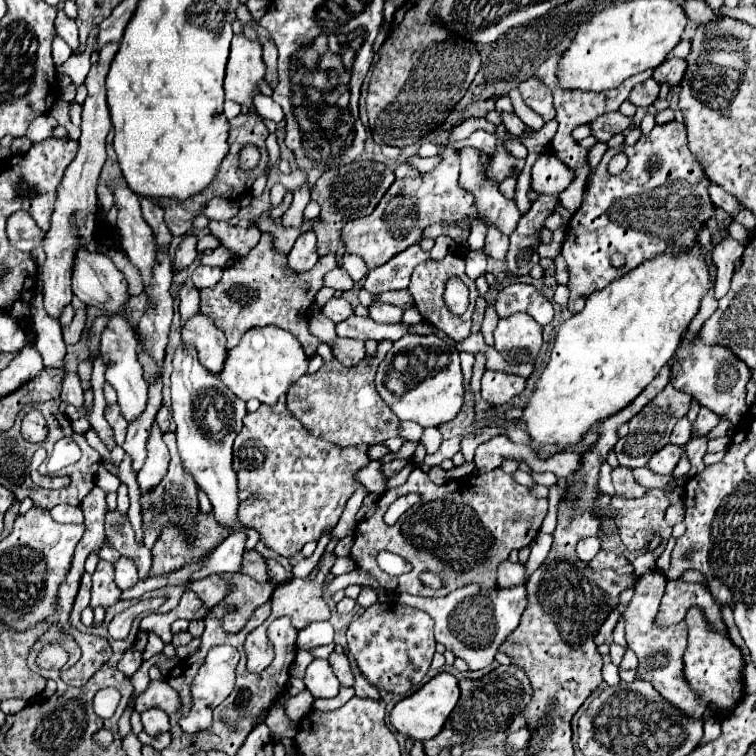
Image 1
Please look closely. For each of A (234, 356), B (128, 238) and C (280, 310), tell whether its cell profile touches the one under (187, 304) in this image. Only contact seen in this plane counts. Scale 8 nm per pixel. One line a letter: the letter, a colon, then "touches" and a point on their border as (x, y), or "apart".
A: apart
B: apart
C: touches (200, 301)

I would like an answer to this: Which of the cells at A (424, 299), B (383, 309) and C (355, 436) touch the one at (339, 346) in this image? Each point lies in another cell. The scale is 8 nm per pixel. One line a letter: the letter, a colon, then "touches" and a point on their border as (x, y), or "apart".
A: apart
B: apart
C: touches (345, 365)

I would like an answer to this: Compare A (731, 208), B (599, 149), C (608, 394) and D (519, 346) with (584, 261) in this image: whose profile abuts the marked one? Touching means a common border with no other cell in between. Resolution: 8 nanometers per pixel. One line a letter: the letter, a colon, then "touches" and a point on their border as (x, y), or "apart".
A: touches (709, 195)
B: touches (600, 160)
C: touches (632, 270)
D: apart

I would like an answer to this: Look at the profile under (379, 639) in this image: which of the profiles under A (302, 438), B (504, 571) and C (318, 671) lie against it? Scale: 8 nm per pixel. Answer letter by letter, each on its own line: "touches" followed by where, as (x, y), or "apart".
A: apart
B: apart
C: apart

